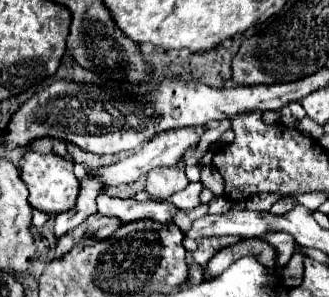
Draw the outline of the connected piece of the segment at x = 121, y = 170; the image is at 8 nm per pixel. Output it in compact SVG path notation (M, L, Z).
M188 126L188 128L182 128L182 130L168 130L168 132L162 132L160 136L154 136L150 142L144 144L144 148L140 152L136 152L134 156L130 158L124 158L116 164L110 164L110 166L102 166L102 168L94 168L94 170L88 170L86 176L90 178L96 178L100 180L104 186L120 186L120 184L128 184L128 182L136 182L140 176L148 174L150 170L158 168L158 166L178 166L178 162L182 160L184 152L192 146L192 144L198 144L200 142L200 136L202 132L206 130L206 126Z

